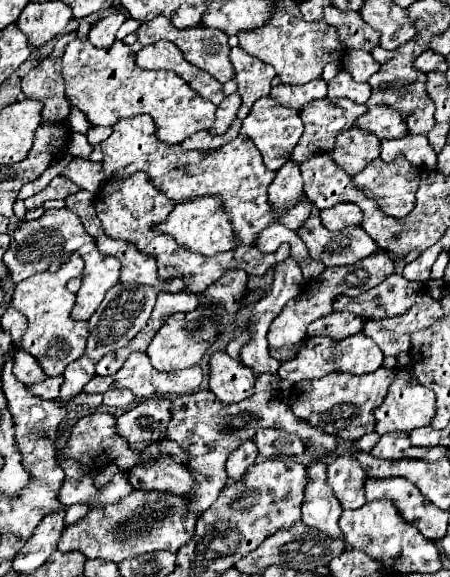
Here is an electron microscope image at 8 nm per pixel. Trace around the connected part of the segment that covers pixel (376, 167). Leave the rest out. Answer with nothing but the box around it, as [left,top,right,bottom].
[354,155,420,217]

